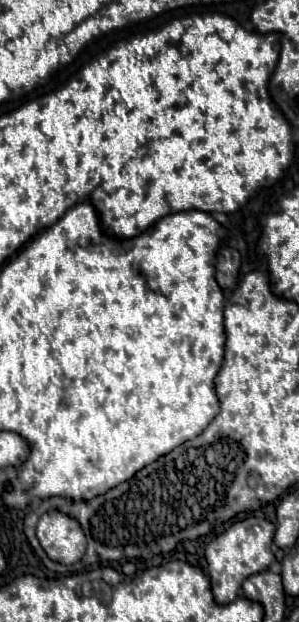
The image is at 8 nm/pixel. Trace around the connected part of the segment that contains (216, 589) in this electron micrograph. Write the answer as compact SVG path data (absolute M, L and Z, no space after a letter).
M247 517L245 521L233 523L225 533L221 533L215 541L211 541L205 547L205 559L207 559L207 571L211 579L211 589L217 605L227 605L239 597L241 583L255 573L267 571L269 565L273 563L273 553L271 553L271 541L273 541L275 525L257 519L257 517Z

